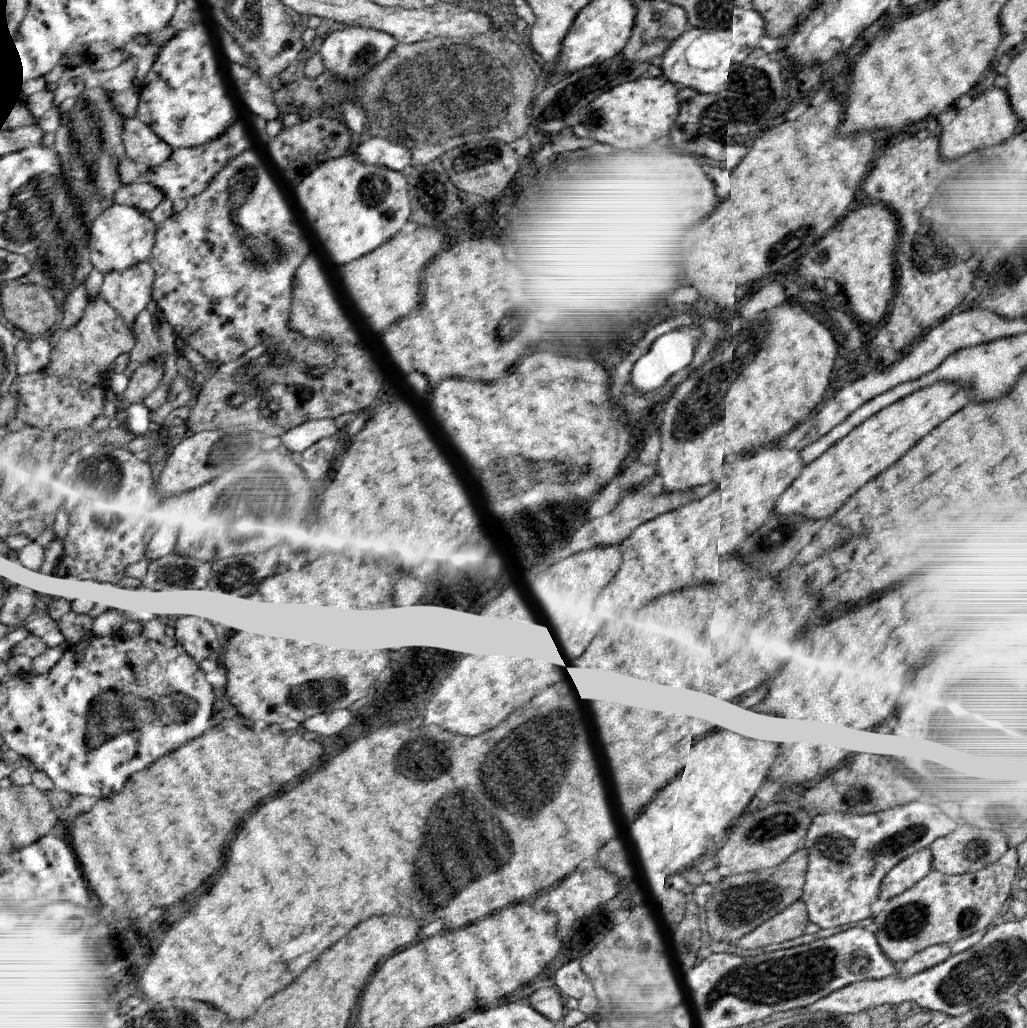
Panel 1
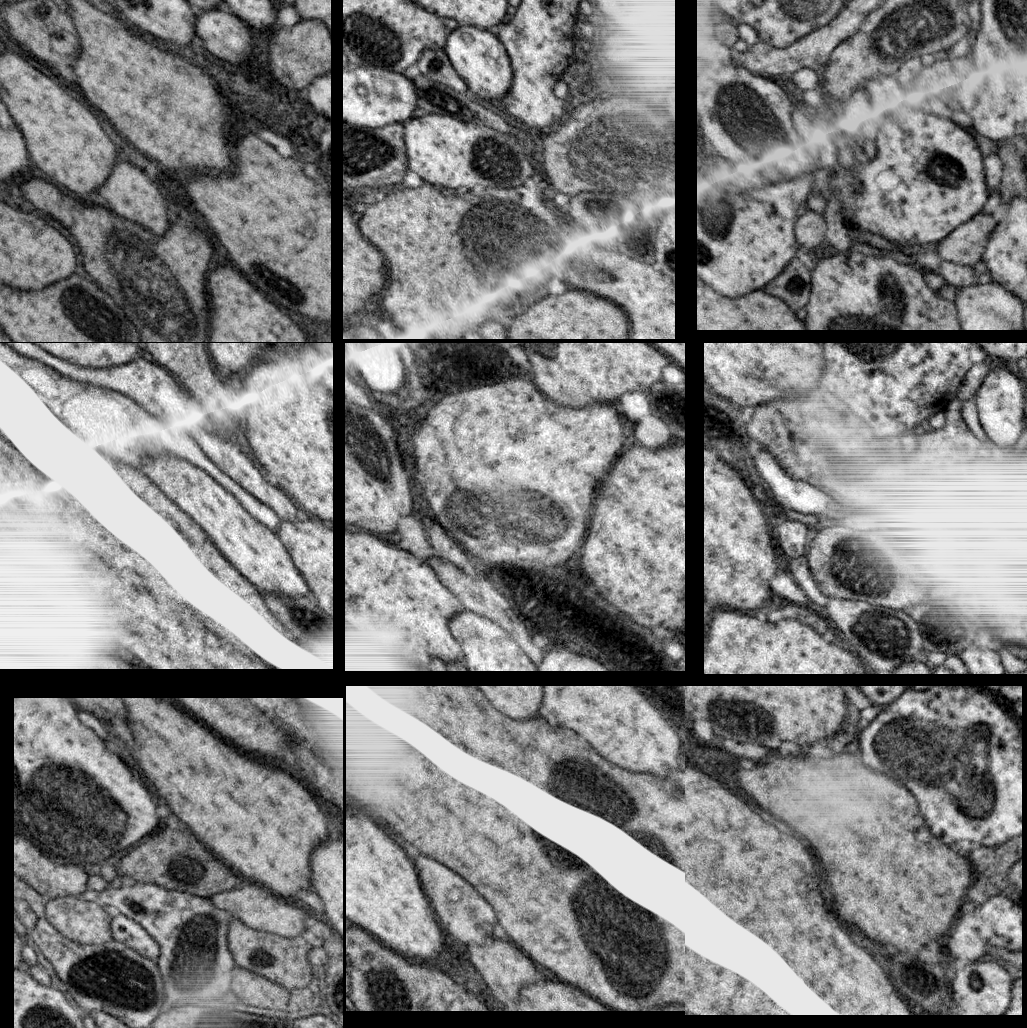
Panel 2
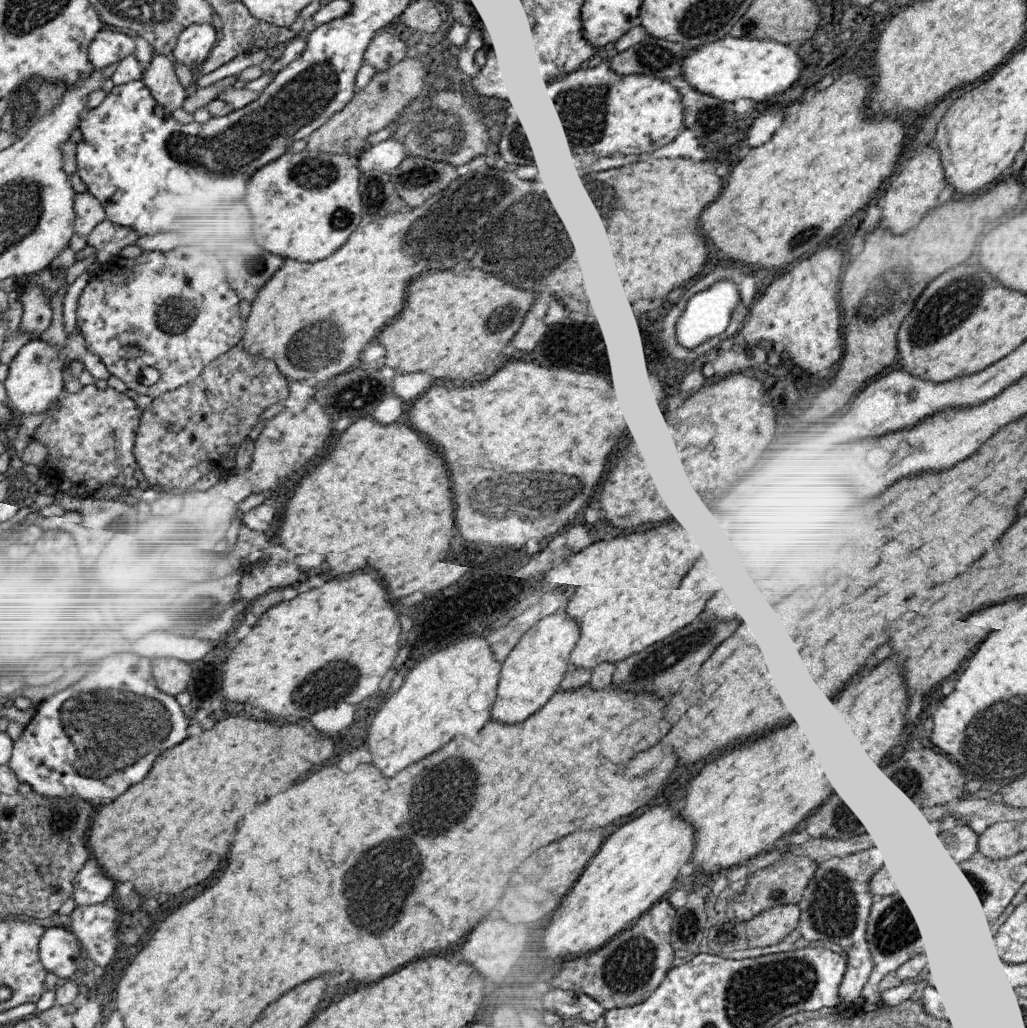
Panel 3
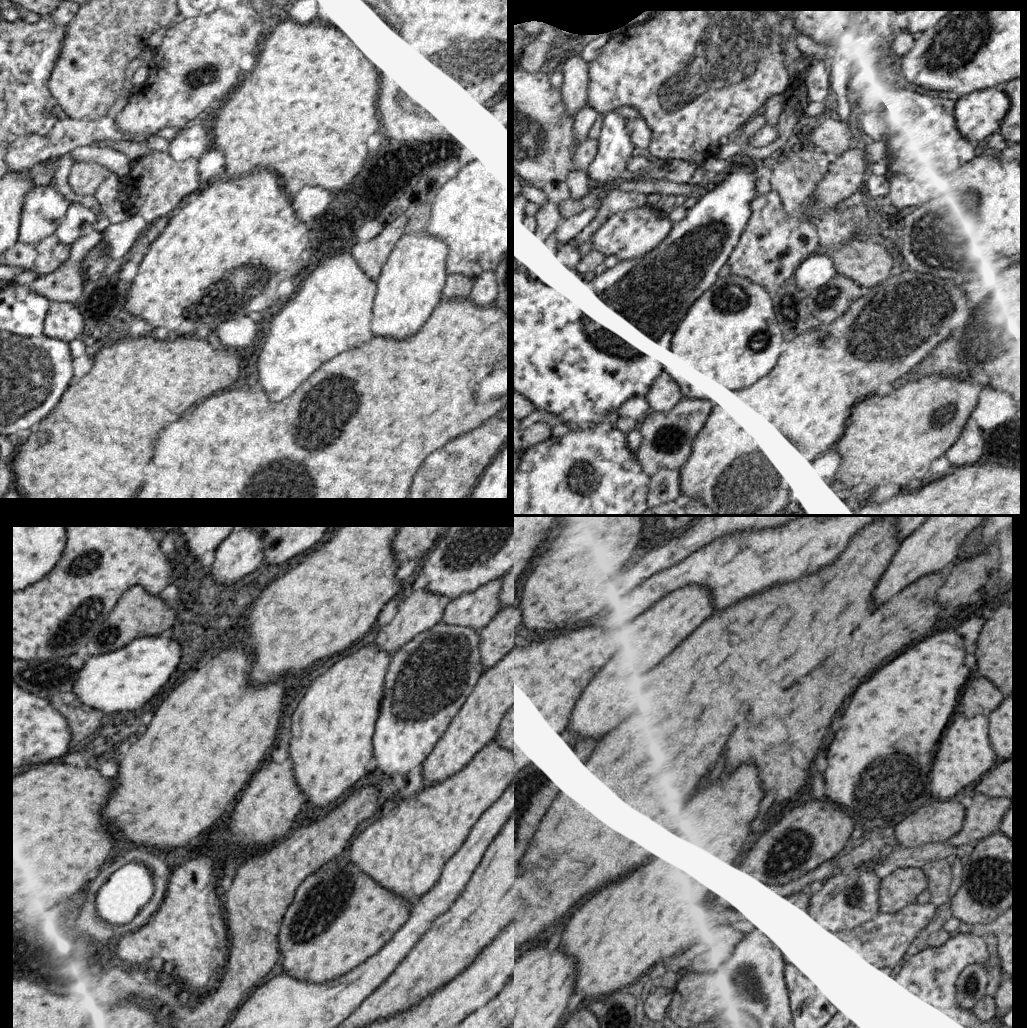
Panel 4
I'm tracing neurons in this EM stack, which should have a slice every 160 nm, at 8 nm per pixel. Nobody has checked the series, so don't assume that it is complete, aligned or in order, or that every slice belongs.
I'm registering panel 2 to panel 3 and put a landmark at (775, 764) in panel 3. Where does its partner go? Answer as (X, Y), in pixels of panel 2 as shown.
(263, 823)

